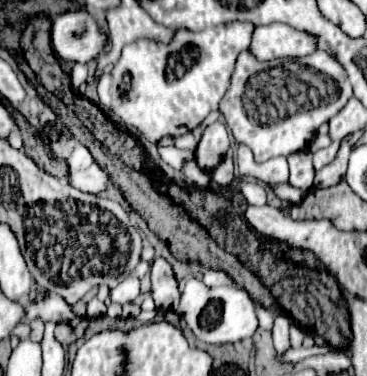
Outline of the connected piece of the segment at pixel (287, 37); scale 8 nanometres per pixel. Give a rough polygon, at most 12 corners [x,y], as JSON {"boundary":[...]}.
{"boundary":[[285,24],[255,26],[249,52],[259,62],[317,50],[315,36]]}

